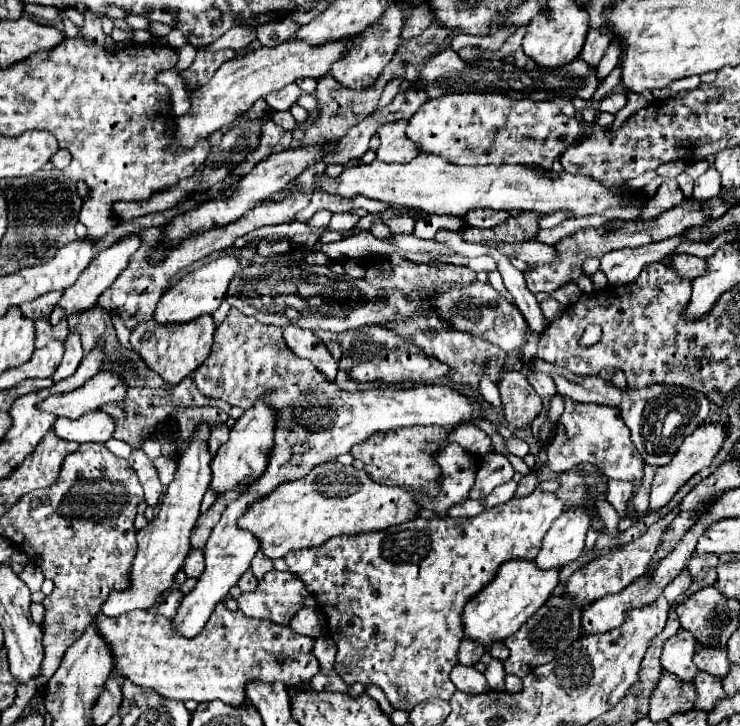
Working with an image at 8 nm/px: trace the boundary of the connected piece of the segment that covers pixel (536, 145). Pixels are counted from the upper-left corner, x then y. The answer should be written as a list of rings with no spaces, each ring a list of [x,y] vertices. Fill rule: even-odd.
[[[460,92],[446,94],[442,98],[428,100],[422,108],[408,120],[406,134],[410,140],[420,144],[420,150],[440,154],[452,164],[536,164],[546,170],[552,168],[552,162],[580,136],[580,122],[576,118],[568,118],[558,104],[546,100],[517,100],[506,94],[478,94],[478,92]],[[450,140],[458,142],[462,152],[450,152]]]

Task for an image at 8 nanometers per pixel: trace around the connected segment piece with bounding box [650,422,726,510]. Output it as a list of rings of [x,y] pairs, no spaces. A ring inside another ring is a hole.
[[[712,422],[712,424],[702,424],[702,428],[696,428],[686,440],[682,442],[682,448],[674,454],[674,460],[670,464],[664,464],[662,468],[656,468],[654,480],[652,480],[652,490],[650,490],[650,510],[660,510],[670,502],[670,498],[686,484],[688,478],[692,478],[696,472],[702,468],[708,468],[716,452],[720,450],[724,442],[724,424],[722,422]]]

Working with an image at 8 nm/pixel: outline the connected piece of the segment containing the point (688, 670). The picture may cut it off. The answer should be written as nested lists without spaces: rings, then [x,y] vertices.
[[[680,630],[678,634],[670,636],[670,640],[666,640],[664,648],[662,648],[662,668],[666,672],[676,674],[680,680],[692,680],[694,674],[698,672],[698,668],[694,668],[692,656],[694,656],[694,646],[696,640],[694,636],[690,636],[690,632]]]

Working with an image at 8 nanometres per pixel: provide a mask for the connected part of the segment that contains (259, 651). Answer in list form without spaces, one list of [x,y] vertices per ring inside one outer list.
[[[218,604],[206,622],[204,630],[196,638],[184,638],[178,632],[170,628],[170,620],[164,616],[156,616],[154,610],[134,610],[116,618],[108,616],[96,616],[94,626],[98,628],[100,636],[106,640],[112,652],[114,668],[112,672],[120,678],[126,678],[142,688],[150,688],[160,696],[166,696],[170,700],[196,700],[196,702],[210,702],[210,700],[222,700],[224,704],[238,706],[244,702],[244,686],[250,680],[280,680],[288,686],[288,690],[300,688],[302,684],[308,684],[310,678],[320,670],[320,664],[312,652],[314,638],[302,636],[292,632],[290,628],[282,628],[270,620],[250,620],[248,616],[242,616],[242,612],[230,612],[224,604]]]

